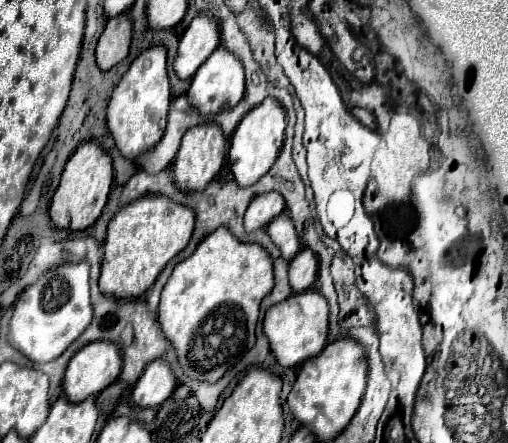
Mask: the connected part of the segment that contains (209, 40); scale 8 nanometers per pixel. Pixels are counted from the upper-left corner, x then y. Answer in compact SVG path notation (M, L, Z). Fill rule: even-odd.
M196 16L188 30L184 32L174 60L174 70L180 80L188 80L196 70L208 60L208 56L218 48L218 24L210 16Z

